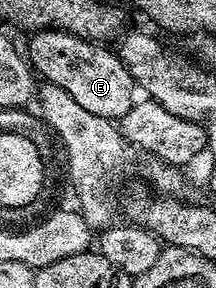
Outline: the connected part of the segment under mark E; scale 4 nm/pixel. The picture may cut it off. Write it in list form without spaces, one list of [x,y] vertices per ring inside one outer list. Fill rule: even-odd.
[[[40,30],[29,40],[32,41],[28,44],[26,56],[30,64],[44,75],[47,83],[66,90],[66,94],[70,94],[70,98],[74,98],[83,109],[113,122],[132,109],[134,81],[115,51],[107,52],[104,49],[107,47],[99,43],[59,30]]]

